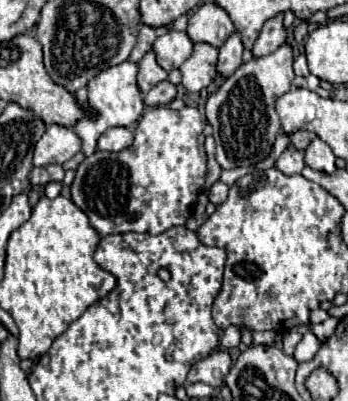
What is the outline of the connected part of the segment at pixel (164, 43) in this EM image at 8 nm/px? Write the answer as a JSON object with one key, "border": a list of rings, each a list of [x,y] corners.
{"border":[[[169,29],[163,37],[157,37],[153,43],[153,51],[157,55],[157,63],[165,69],[177,69],[193,51],[191,39],[183,31]]]}

